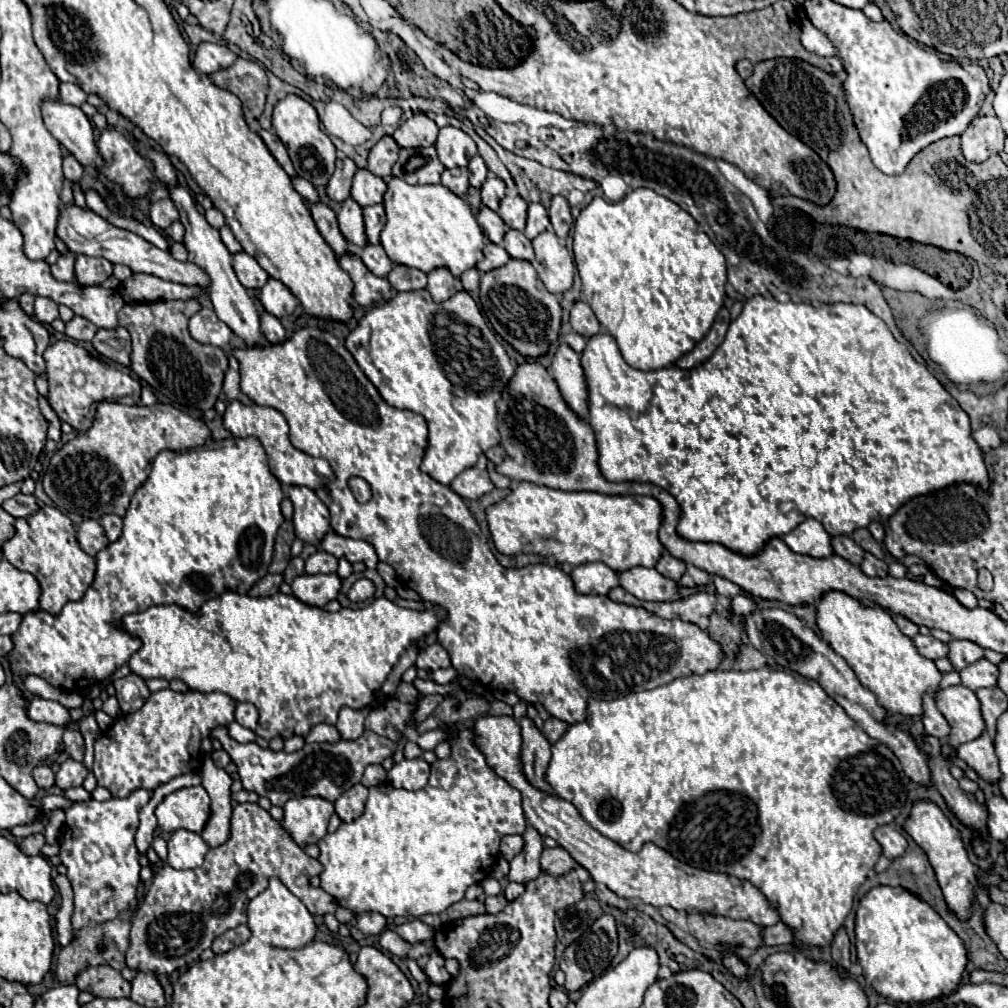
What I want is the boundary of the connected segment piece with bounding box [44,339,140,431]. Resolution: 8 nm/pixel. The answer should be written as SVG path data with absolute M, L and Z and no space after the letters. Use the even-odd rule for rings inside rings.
M56 341L50 345L44 353L46 359L46 379L50 385L50 407L56 411L60 421L72 425L76 431L88 431L92 427L96 405L100 401L114 401L124 405L138 405L140 403L140 381L132 379L128 373L122 373L114 369L112 365L92 357L84 347L72 343L72 341ZM80 371L84 373L84 385L74 385L72 375Z

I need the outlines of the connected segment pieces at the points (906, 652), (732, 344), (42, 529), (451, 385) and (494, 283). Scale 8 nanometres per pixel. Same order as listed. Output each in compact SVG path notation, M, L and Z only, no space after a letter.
M830 591L820 599L818 605L818 627L822 639L844 657L850 669L856 673L858 681L870 689L878 703L888 713L900 713L906 717L922 717L922 695L938 693L942 673L936 669L936 663L922 657L910 637L900 633L898 625L888 611L874 607L862 607L854 597Z
M762 295L746 301L740 317L730 323L726 339L716 349L712 359L702 365L682 371L678 367L666 367L660 371L640 371L630 367L618 349L618 343L612 335L602 333L588 339L582 353L582 367L590 391L590 425L596 433L598 443L598 465L602 475L608 481L642 481L666 487L668 493L678 501L682 515L678 523L678 533L690 541L708 541L720 543L740 555L756 555L768 541L756 541L756 533L790 533L804 519L814 517L824 525L824 529L834 535L850 535L854 529L868 527L872 521L886 523L904 501L932 493L932 489L944 489L960 481L972 481L980 489L988 489L990 480L984 453L972 437L970 417L960 409L958 401L940 385L930 371L916 363L908 353L906 345L898 343L886 323L878 319L864 305L852 303L834 303L812 307L810 303L780 303L776 299L764 299Z
M42 505L36 515L16 519L14 527L16 535L2 545L2 553L16 569L32 573L38 579L42 587L40 609L58 615L68 601L80 601L94 581L96 561L80 549L72 521L56 507Z
M426 289L396 293L388 303L376 305L364 315L358 327L346 337L346 349L354 355L356 363L388 405L410 409L426 419L430 435L422 471L434 481L450 485L452 479L472 467L482 453L500 445L496 401L500 401L504 385L512 381L516 367L488 327L476 301L466 291L456 293L444 303L434 303Z
M510 259L504 267L482 273L480 303L494 331L526 359L544 357L550 345L556 345L560 339L562 307L556 295L544 287L536 269L528 261Z

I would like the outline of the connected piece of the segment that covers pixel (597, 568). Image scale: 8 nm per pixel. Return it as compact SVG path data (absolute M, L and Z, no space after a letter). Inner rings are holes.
M586 563L574 567L570 573L574 579L576 591L584 595L608 595L614 587L620 585L618 573L604 563Z

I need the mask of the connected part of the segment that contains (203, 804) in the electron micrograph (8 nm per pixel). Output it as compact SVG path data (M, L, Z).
M202 785L178 789L156 807L156 817L168 833L176 829L202 833L210 817L210 797Z

